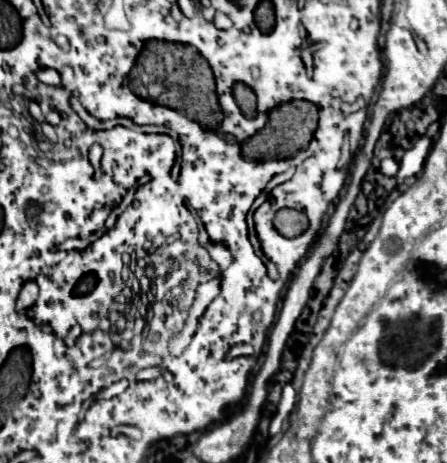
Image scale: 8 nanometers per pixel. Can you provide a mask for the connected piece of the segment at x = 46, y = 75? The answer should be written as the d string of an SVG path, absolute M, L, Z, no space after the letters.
M52 68L40 69L36 72L36 77L42 83L52 86L60 86L61 78L59 73Z

